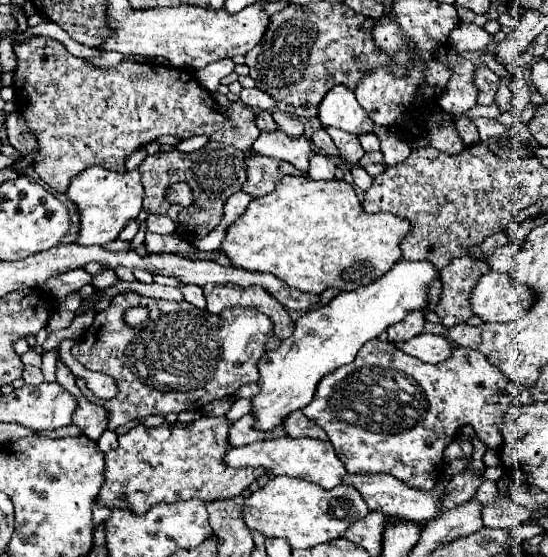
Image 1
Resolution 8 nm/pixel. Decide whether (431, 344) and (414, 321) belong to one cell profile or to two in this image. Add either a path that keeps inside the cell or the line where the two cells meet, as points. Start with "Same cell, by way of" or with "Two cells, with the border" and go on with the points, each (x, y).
Two cells, with the border (396, 344), (408, 339), (413, 339), (414, 337), (416, 337), (416, 335), (421, 335), (424, 332)

